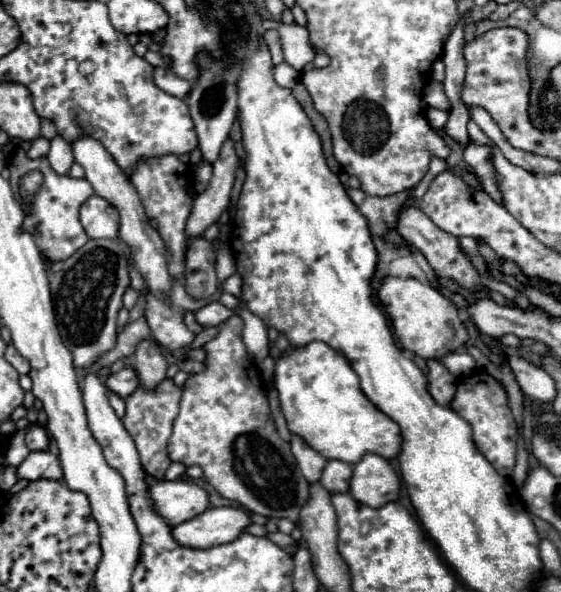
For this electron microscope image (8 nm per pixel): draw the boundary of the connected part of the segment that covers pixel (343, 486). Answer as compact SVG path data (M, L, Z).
M331 459L327 461L323 475L321 475L321 485L329 491L329 493L345 493L349 489L349 479L353 473L353 465L345 463L345 461L337 461Z

